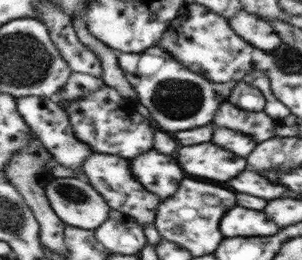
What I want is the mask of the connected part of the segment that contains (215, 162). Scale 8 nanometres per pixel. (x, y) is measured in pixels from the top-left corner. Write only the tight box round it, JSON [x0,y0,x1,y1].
[177,142,245,182]

